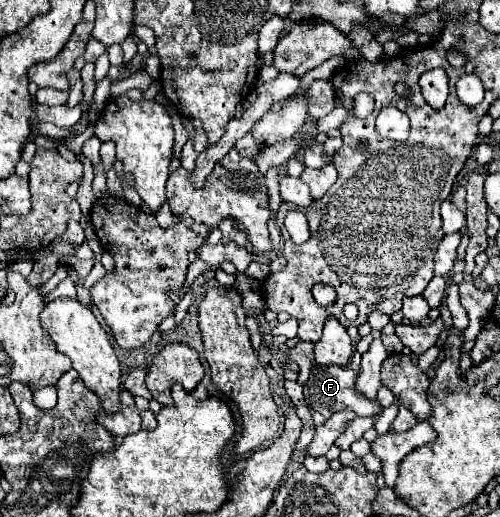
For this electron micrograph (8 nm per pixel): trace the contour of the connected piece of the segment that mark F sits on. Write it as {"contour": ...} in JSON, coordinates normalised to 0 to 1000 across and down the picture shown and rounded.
{"contour":[[[628,708],[616,739],[608,743],[608,774],[648,809],[660,809],[668,797],[688,789],[708,793],[716,805],[752,801],[760,781],[712,762],[708,735],[712,720],[696,708]]]}

